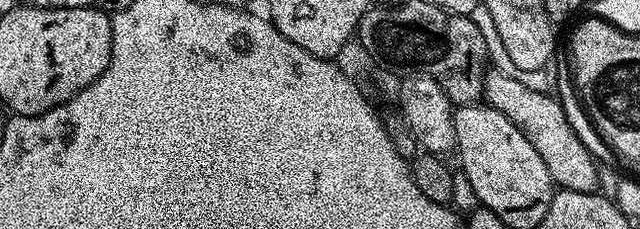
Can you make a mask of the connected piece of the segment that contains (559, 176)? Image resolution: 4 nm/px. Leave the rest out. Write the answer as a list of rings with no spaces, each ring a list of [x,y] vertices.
[[[493,68],[484,71],[484,96],[483,101],[502,112],[534,144],[538,156],[546,164],[546,172],[550,172],[553,183],[559,189],[570,192],[597,193],[599,167],[598,162],[592,159],[588,146],[576,135],[564,106],[556,98],[551,98],[551,93],[536,92],[526,88],[521,82],[505,73]]]

